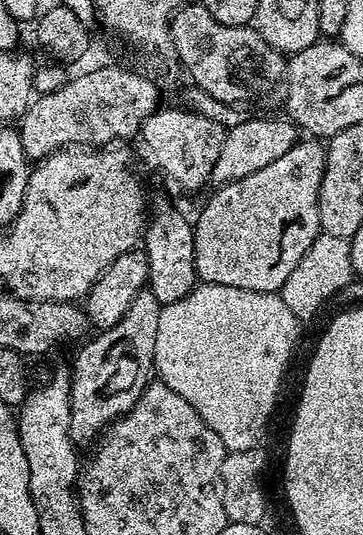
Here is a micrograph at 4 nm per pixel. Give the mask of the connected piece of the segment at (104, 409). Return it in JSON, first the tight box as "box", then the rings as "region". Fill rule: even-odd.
{"box":[69,290,163,446],"region":[[[148,290],[140,292],[131,302],[127,314],[115,322],[115,326],[102,328],[96,333],[97,337],[86,339],[76,349],[77,357],[73,360],[69,377],[69,397],[71,398],[71,438],[78,446],[92,445],[101,433],[121,417],[126,416],[143,394],[143,390],[154,379],[155,369],[155,334],[159,330],[159,314],[163,305]]]}

